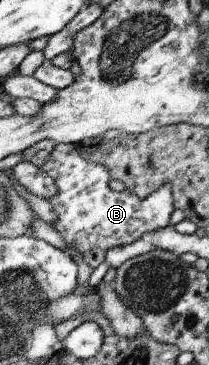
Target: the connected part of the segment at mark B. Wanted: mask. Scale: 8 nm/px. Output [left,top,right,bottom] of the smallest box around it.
[41,143,175,256]

